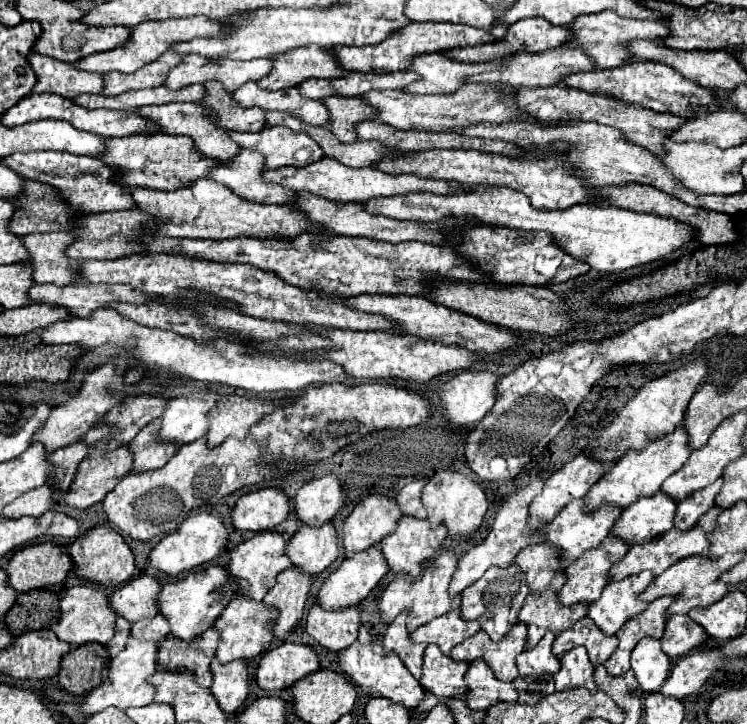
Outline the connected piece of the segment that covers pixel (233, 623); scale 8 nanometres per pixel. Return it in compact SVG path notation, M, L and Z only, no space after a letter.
M248 596L234 598L214 624L220 630L220 644L216 650L216 658L220 662L230 662L236 658L252 658L252 656L258 656L262 650L268 650L268 646L274 640L276 616L278 616L278 610L272 606L266 606L264 602L252 600Z

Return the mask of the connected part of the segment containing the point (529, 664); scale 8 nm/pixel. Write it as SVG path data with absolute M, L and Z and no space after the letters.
M544 634L544 638L538 642L538 646L524 650L518 656L518 670L520 674L554 674L558 672L560 660L552 654L552 642L554 634Z

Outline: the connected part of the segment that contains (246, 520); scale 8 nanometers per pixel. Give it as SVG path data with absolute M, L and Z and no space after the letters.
M262 488L240 496L232 512L232 524L240 530L274 530L286 520L290 500L280 488Z

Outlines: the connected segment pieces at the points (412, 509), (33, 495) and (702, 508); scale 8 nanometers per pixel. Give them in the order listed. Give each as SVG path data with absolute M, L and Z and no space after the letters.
M420 478L420 480L414 480L410 484L406 484L396 500L398 500L398 506L402 508L404 514L412 514L412 516L418 516L418 518L426 518L426 506L422 504L420 496L422 496L422 488L430 482L430 478Z
M48 484L48 486L40 486L34 488L26 494L22 494L20 498L16 498L14 502L10 502L2 514L6 518L20 518L20 516L42 516L44 512L48 512L54 504L54 494L56 490Z
M718 478L710 486L696 490L690 496L686 496L684 500L680 500L678 510L676 510L676 518L674 518L674 528L686 530L686 528L694 526L694 522L698 522L698 518L714 504L714 498L720 492L722 482L724 482L724 478Z

